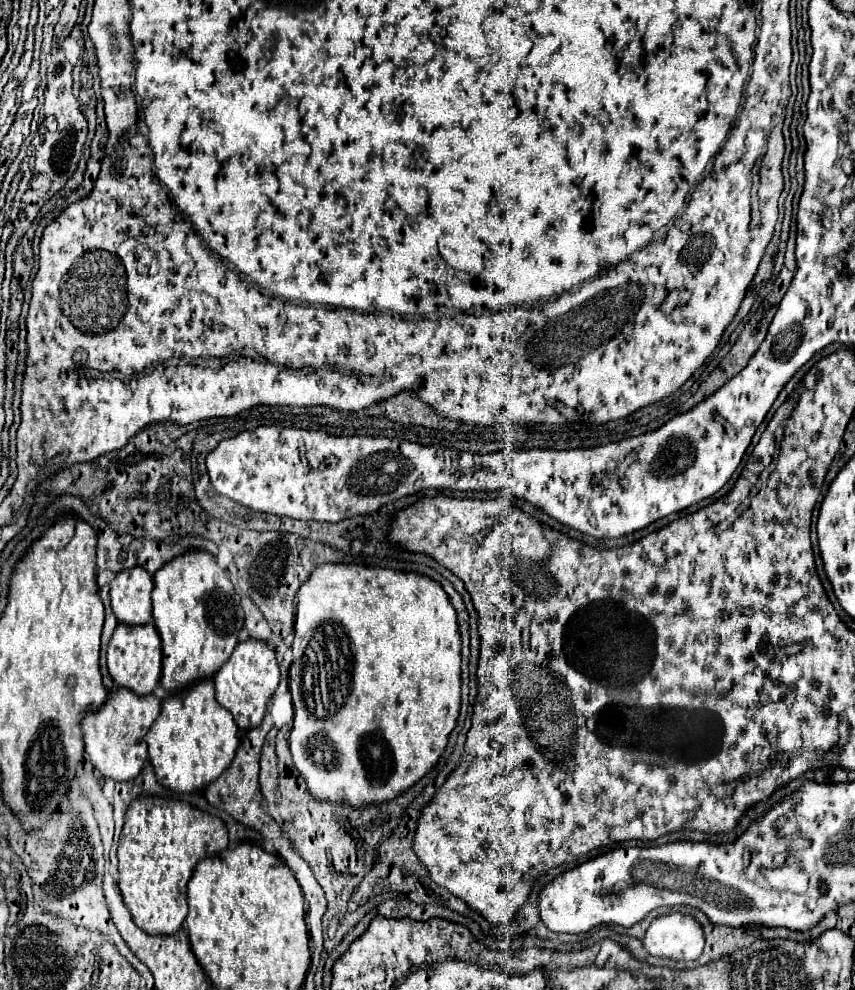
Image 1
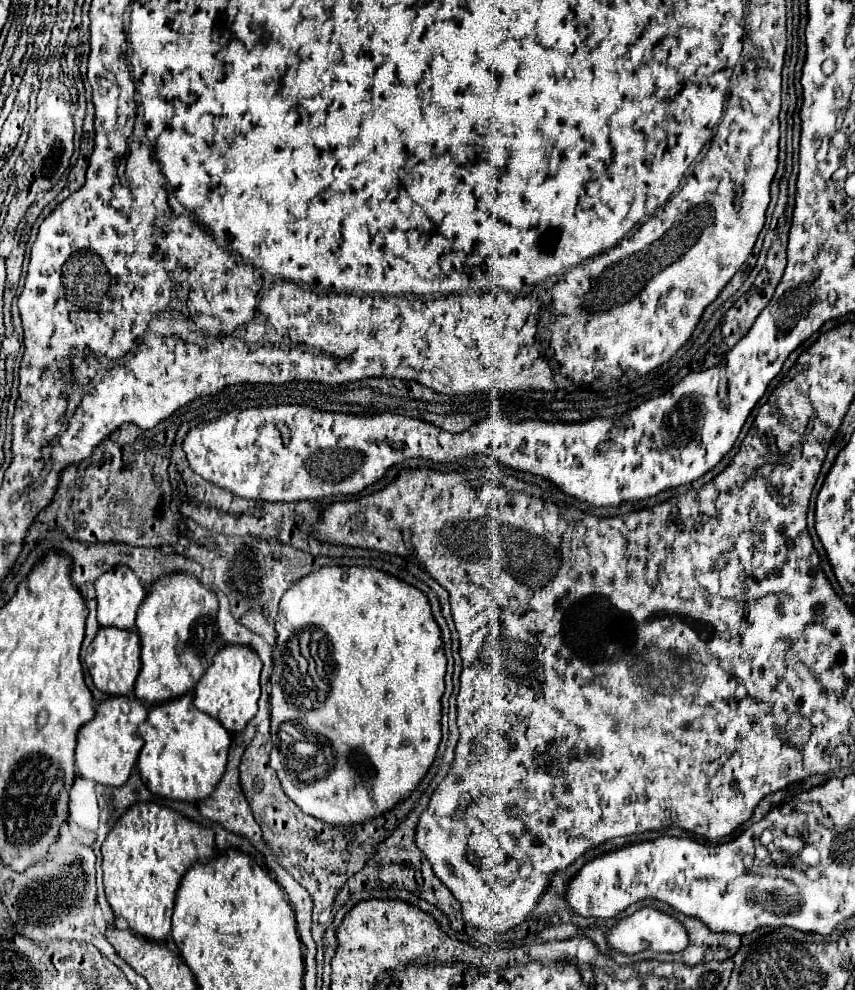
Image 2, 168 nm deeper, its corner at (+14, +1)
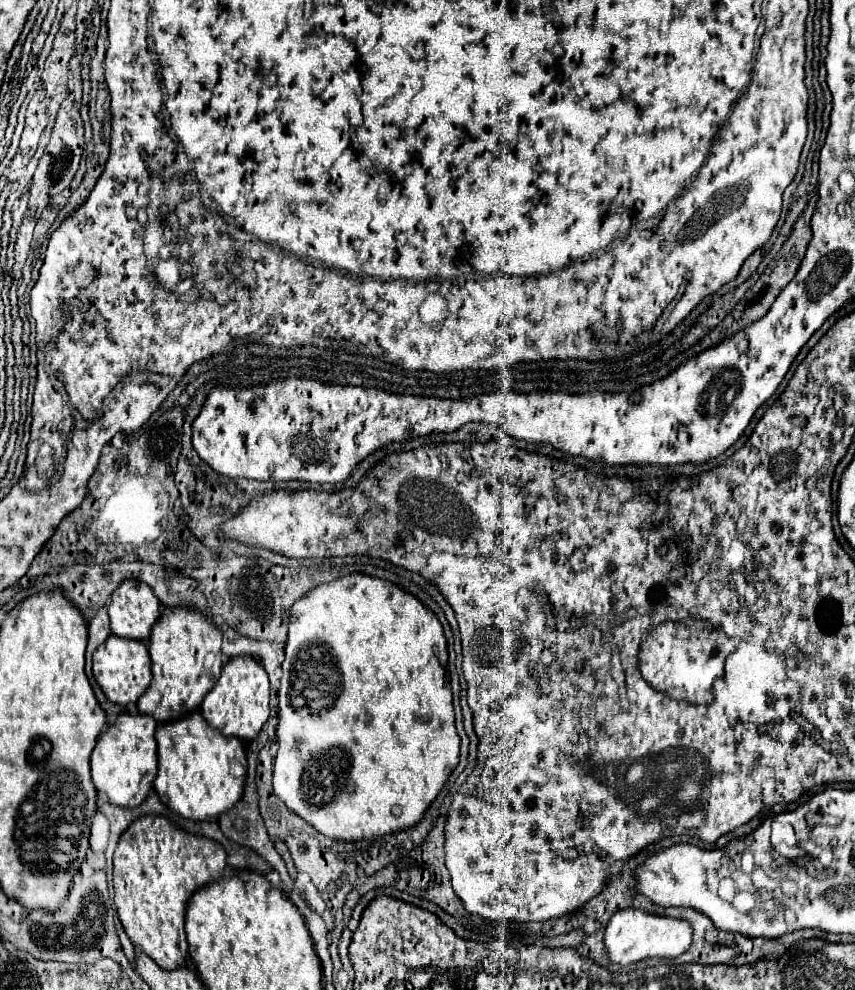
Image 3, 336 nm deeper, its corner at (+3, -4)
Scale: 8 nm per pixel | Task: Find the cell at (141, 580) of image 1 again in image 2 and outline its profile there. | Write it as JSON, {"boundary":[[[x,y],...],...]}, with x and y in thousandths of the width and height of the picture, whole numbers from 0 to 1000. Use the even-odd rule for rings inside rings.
{"boundary":[[[136,572],[112,586],[115,628],[117,632],[136,632],[157,636],[159,616],[171,602],[171,596],[157,578],[147,572]]]}

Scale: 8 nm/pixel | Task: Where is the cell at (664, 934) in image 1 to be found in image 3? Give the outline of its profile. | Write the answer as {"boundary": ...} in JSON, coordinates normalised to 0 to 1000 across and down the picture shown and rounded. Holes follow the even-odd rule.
{"boundary":[[[729,918],[722,920],[710,936],[708,936],[708,961],[715,973],[722,975],[738,975],[757,967],[792,967],[806,959],[811,951],[811,938],[804,930],[789,928],[789,926],[773,926],[761,924],[750,918]]]}

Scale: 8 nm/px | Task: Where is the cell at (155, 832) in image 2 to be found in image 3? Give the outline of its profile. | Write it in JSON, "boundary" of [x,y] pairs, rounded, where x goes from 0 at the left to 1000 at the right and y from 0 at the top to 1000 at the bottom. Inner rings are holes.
{"boundary":[[[188,823],[158,827],[142,843],[132,866],[135,916],[153,953],[188,979],[209,979],[219,965],[216,918],[223,902],[254,890],[265,876],[263,858],[247,847],[228,845]]]}

